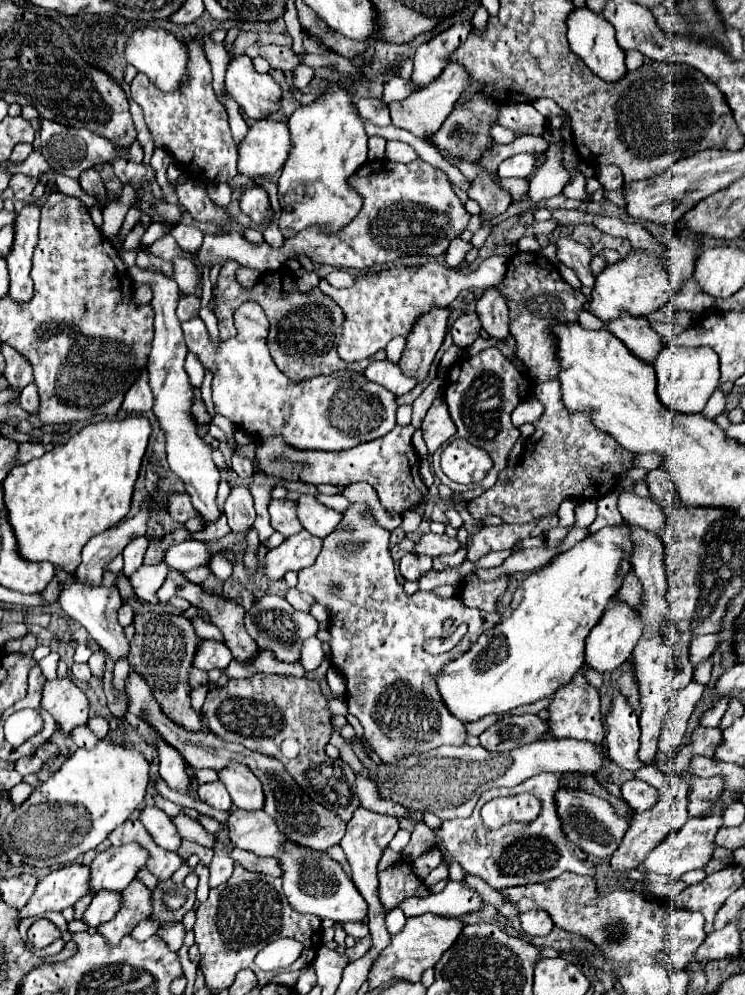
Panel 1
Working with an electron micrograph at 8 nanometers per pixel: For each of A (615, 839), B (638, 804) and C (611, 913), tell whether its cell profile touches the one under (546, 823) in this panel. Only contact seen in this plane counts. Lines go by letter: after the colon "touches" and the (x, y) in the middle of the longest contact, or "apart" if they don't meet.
A: touches (562, 828)
B: apart
C: touches (549, 879)

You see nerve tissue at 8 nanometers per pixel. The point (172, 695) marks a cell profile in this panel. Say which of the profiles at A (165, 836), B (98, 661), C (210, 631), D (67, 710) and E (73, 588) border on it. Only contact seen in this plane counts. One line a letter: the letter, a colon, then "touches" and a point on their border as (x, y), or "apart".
A: apart
B: apart
C: touches (195, 629)
D: apart
E: touches (129, 649)

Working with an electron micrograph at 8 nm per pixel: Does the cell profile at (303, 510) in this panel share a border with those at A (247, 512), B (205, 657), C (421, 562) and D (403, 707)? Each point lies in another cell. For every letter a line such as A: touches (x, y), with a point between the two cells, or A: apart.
A: apart
B: apart
C: apart
D: touches (336, 528)

